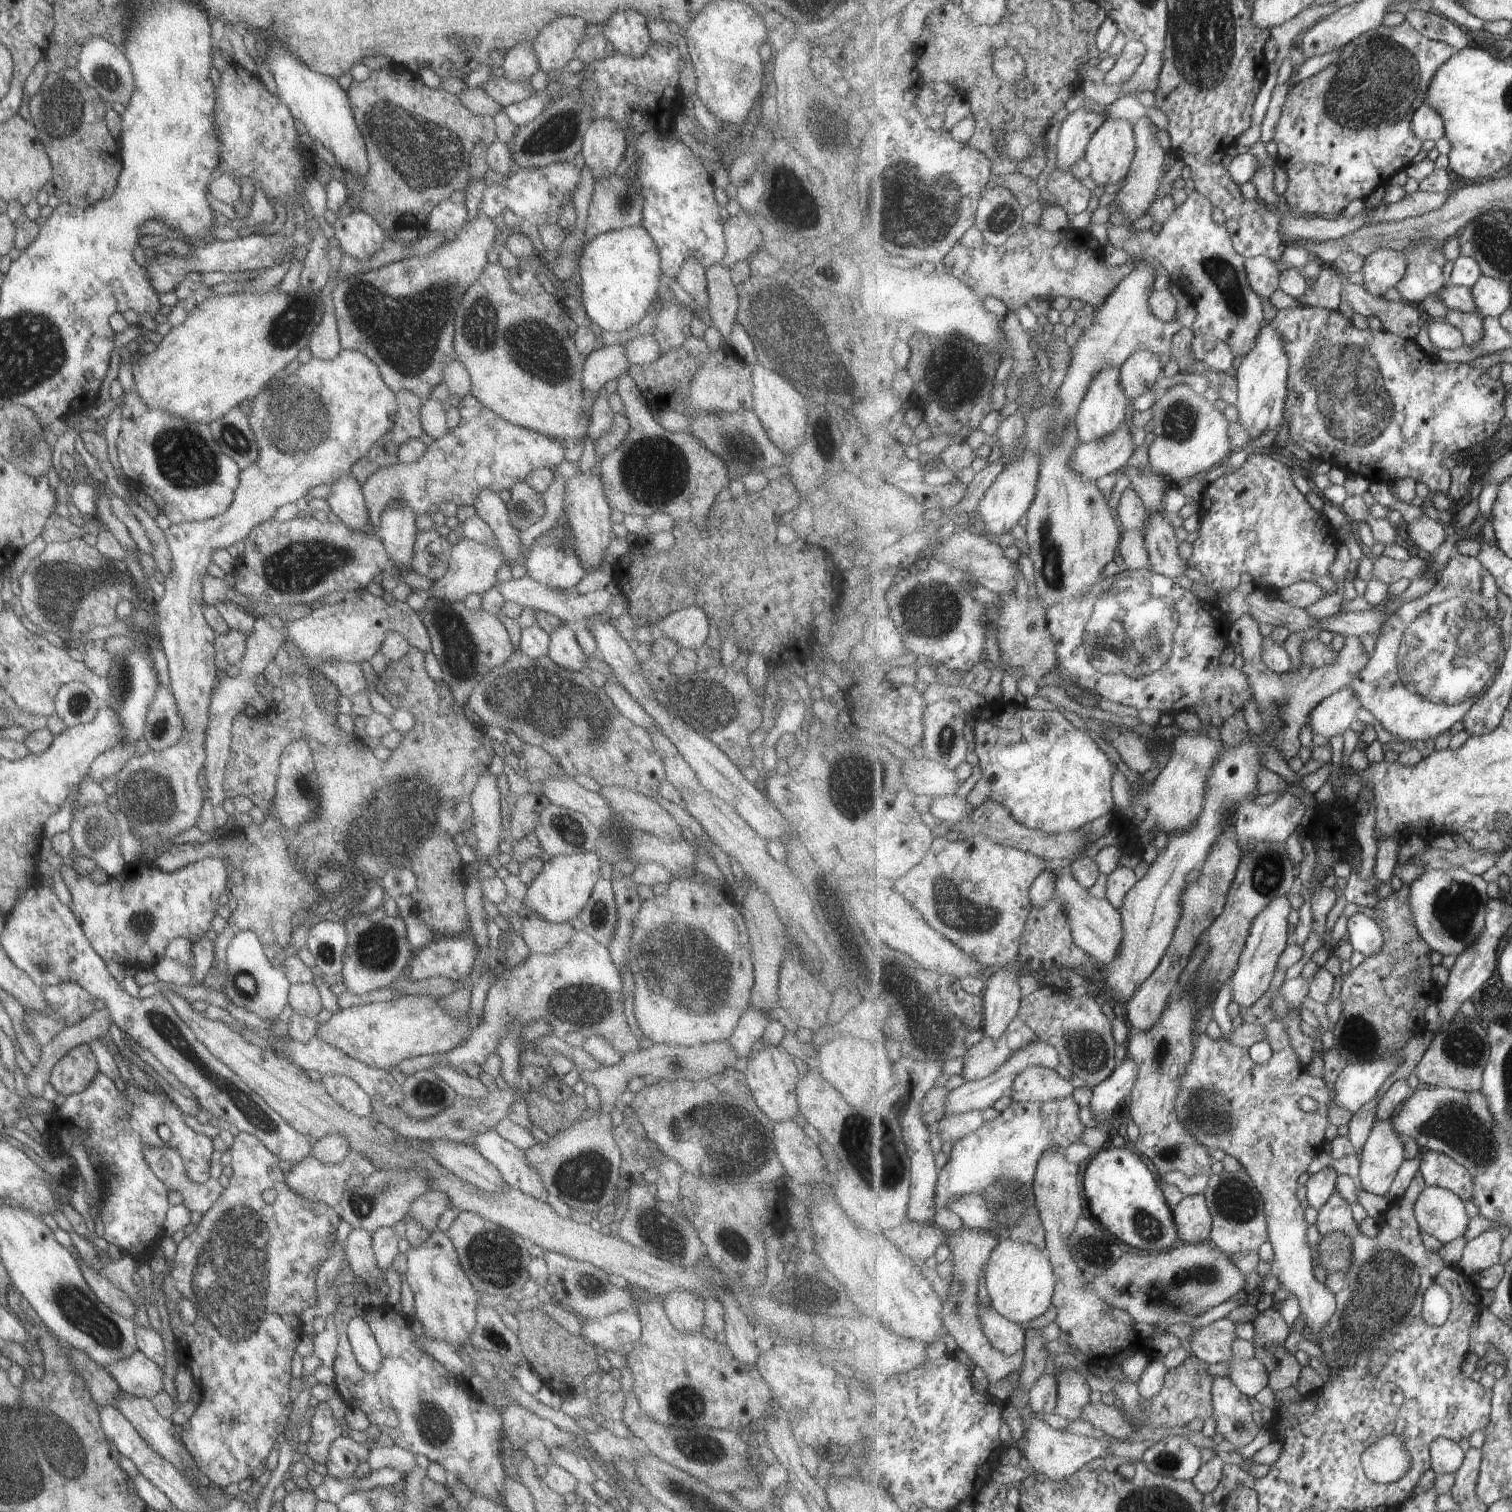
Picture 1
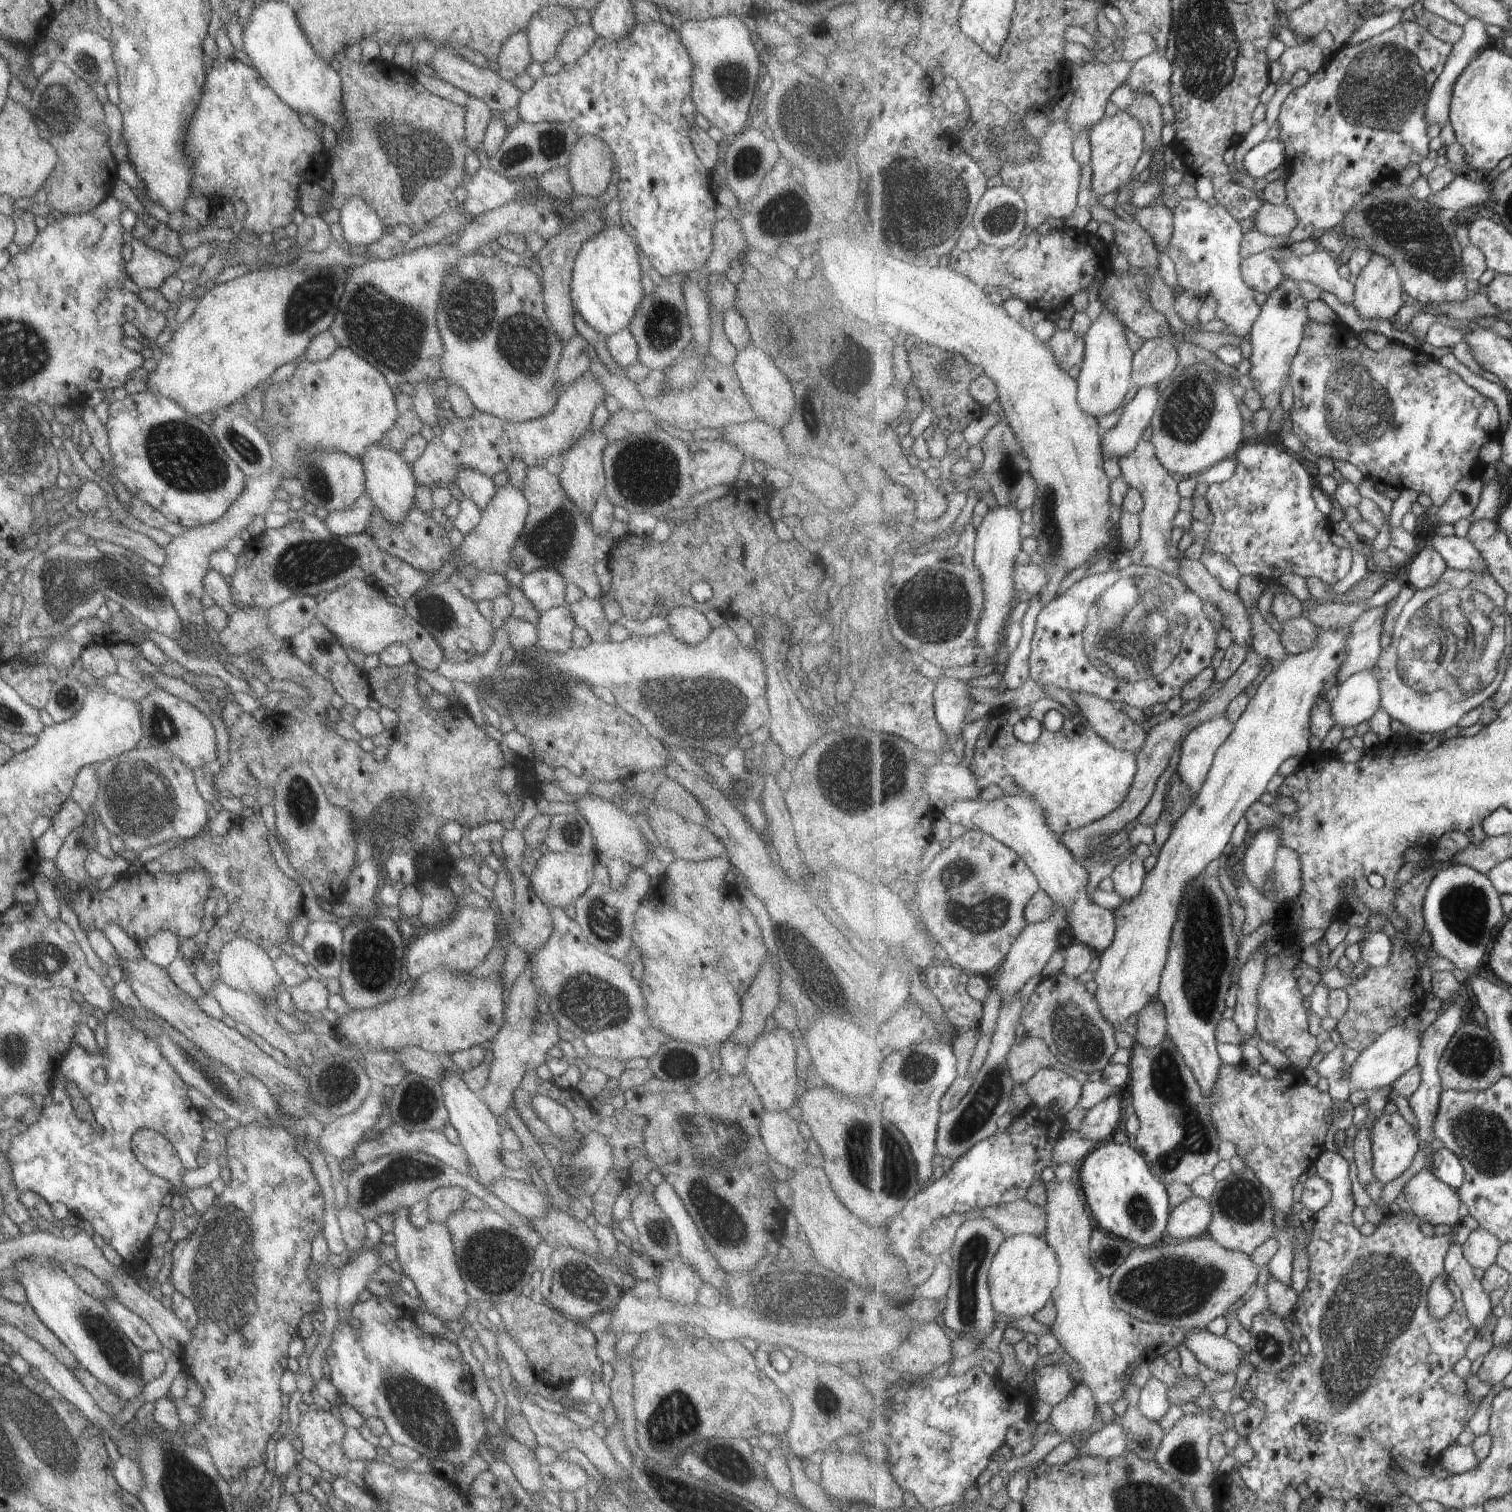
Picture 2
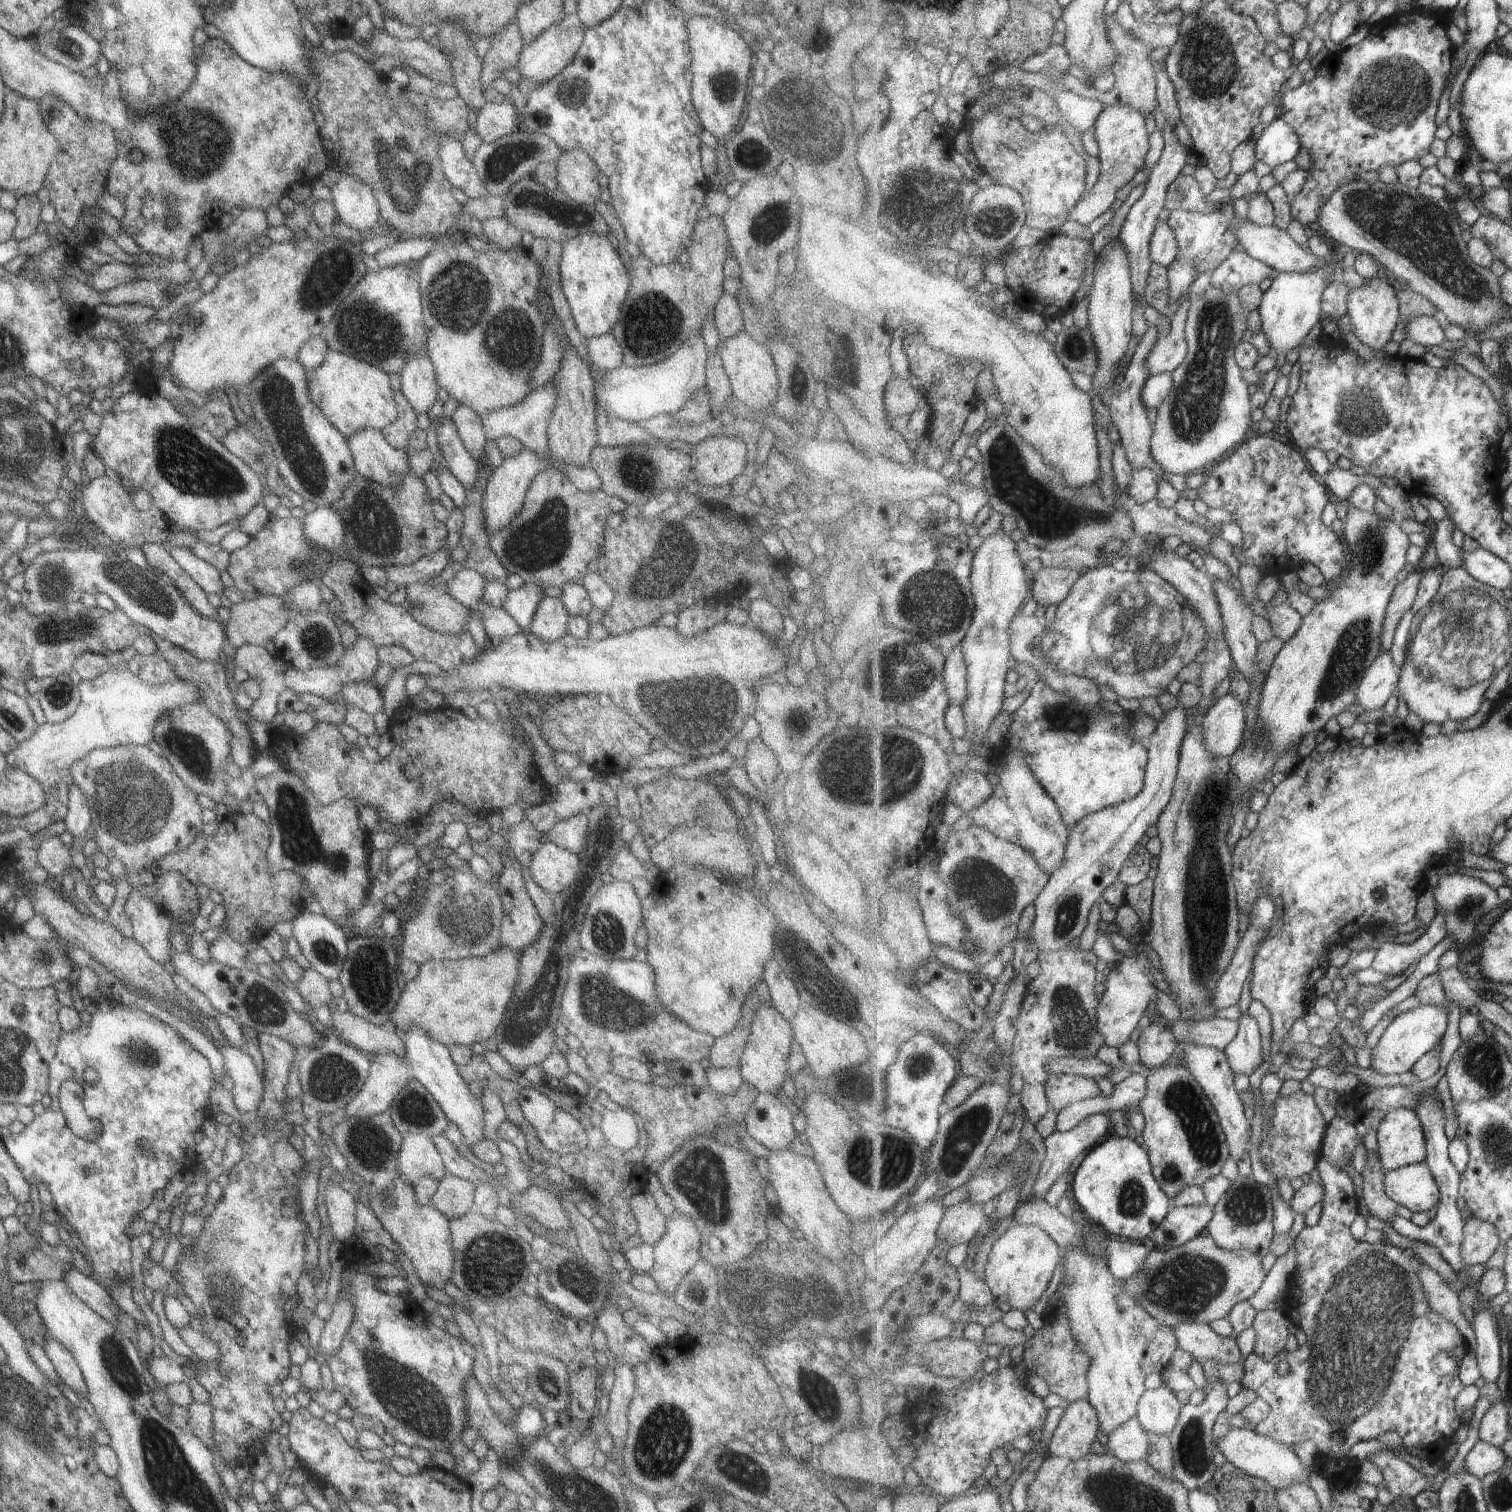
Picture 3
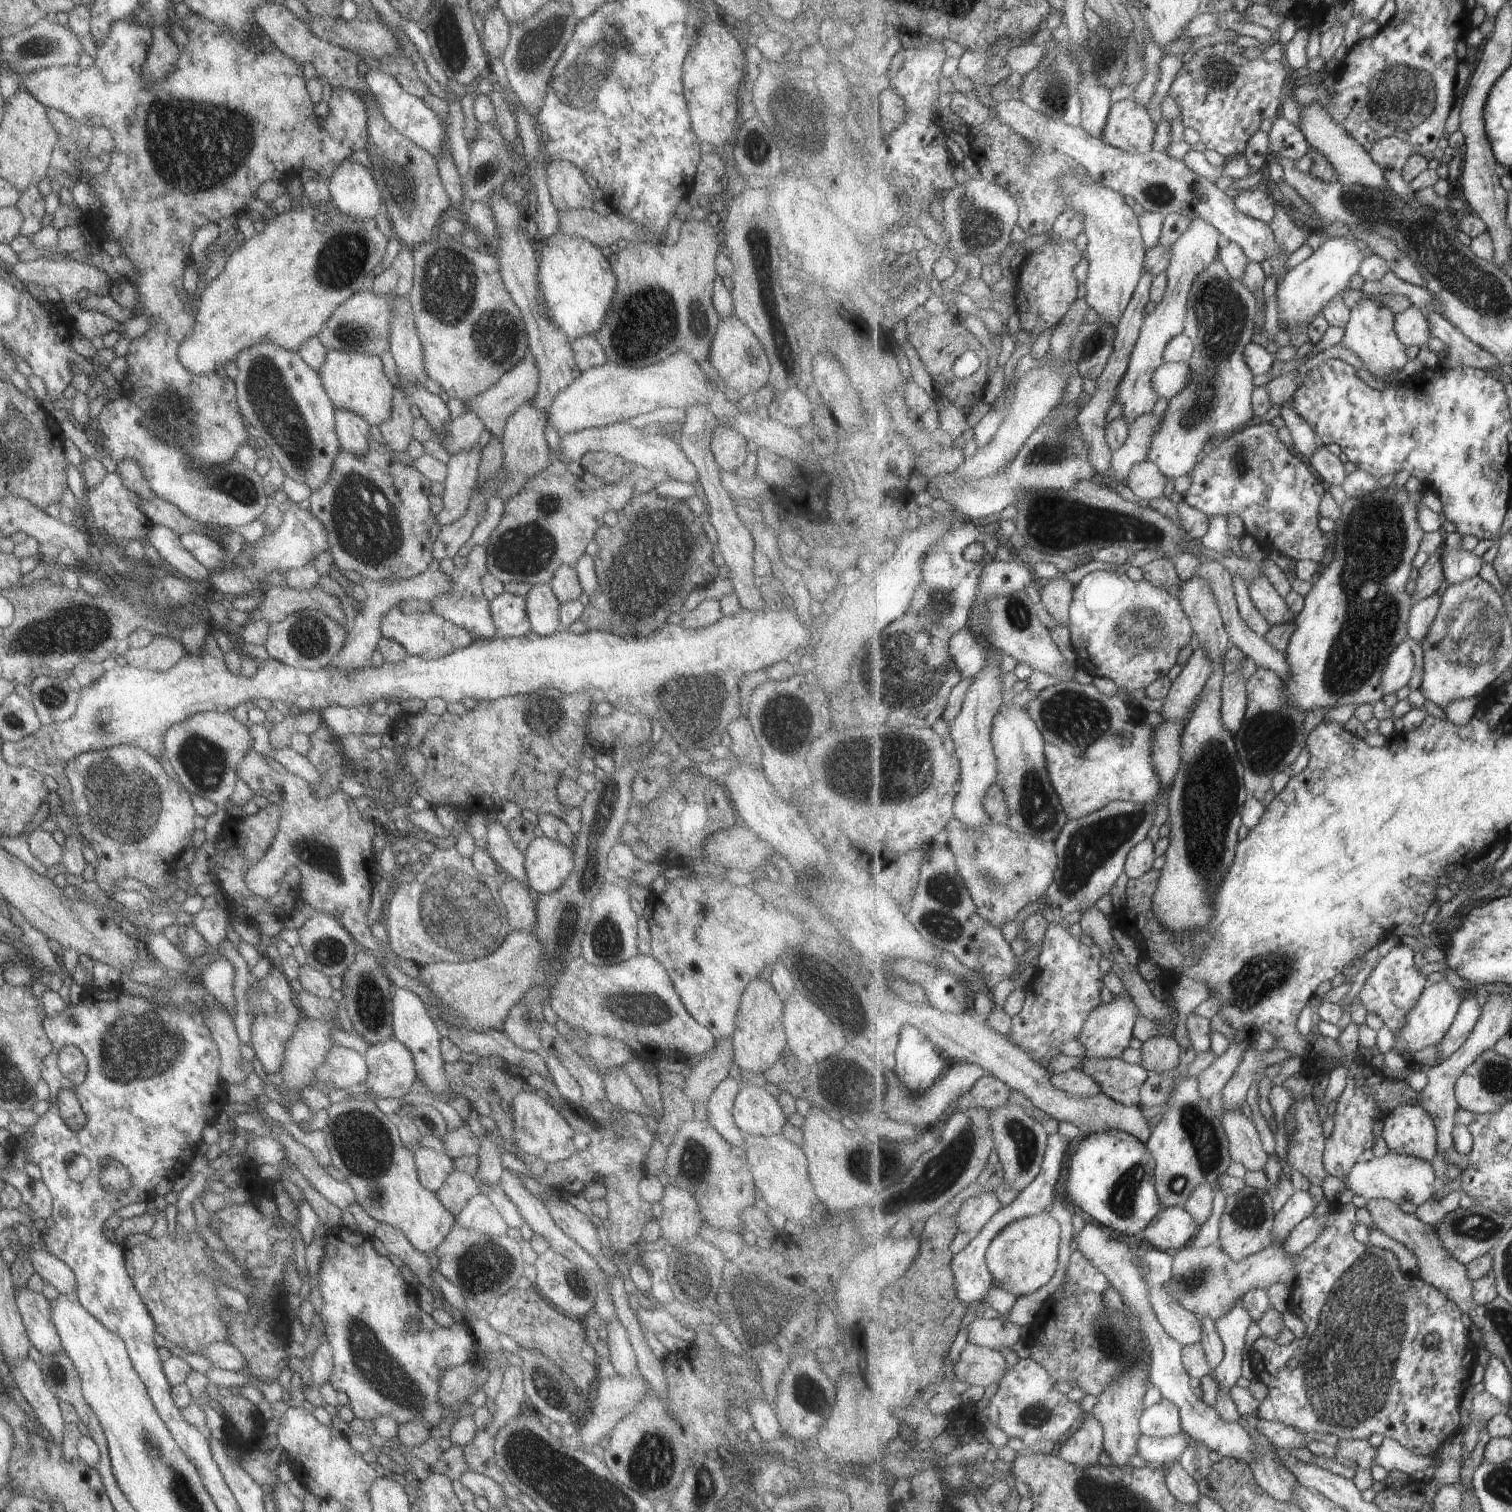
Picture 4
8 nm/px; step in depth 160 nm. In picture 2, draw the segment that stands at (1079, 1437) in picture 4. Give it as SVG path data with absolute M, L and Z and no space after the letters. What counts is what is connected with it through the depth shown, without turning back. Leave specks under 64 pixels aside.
M1081 1382L1063 1402L1052 1407L1048 1422L1053 1431L1077 1443L1081 1432L1089 1430L1089 1426L1093 1424L1095 1403L1097 1402L1091 1387Z

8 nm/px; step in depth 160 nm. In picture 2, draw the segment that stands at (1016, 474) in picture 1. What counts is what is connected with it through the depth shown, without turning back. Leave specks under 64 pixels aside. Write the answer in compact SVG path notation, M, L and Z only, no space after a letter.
M999 505L988 509L987 514L982 517L982 521L976 528L976 555L975 562L982 574L986 605L982 621L978 626L978 639L982 653L980 660L992 660L999 650L1001 642L1001 632L1005 624L1009 623L1008 616L1015 604L1019 601L1015 586L1015 571L1017 566L1017 552L1021 550L1021 526L1023 526L1023 516L1015 506Z

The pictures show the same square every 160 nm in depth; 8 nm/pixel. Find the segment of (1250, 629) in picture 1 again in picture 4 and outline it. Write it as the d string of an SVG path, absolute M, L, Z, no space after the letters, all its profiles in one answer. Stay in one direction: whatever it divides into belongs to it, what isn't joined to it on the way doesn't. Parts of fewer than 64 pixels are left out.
M1441 554L1428 556L1426 563L1418 569L1416 587L1411 595L1412 604L1432 597L1439 590L1443 578L1445 579L1445 573Z

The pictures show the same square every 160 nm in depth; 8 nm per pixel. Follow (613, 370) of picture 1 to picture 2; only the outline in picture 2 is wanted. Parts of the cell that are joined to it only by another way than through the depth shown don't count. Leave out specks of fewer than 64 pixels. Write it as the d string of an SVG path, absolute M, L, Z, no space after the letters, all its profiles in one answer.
M587 370L580 374L558 397L554 407L542 417L528 421L508 421L490 414L482 413L475 409L470 417L462 419L448 414L448 417L440 424L439 436L434 436L427 442L421 456L410 465L413 478L419 487L427 487L430 491L435 488L447 488L453 484L457 471L461 467L467 467L491 478L499 471L504 471L508 464L514 459L519 459L526 467L541 467L547 457L561 456L566 450L573 446L573 443L589 427L591 416L595 406L604 397L602 386L592 377Z

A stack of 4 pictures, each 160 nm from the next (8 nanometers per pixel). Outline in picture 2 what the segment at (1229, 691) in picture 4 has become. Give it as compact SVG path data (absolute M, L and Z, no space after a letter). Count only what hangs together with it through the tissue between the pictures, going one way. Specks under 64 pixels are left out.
M1223 714L1198 726L1186 736L1180 748L1176 772L1195 793L1205 784L1218 750L1231 736L1233 729L1234 724L1227 714Z

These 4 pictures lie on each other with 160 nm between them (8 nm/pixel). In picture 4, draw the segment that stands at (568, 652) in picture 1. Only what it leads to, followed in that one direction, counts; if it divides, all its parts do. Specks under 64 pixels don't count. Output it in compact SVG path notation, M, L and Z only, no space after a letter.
M535 583L524 598L529 631L549 636L558 627L559 602L548 583Z

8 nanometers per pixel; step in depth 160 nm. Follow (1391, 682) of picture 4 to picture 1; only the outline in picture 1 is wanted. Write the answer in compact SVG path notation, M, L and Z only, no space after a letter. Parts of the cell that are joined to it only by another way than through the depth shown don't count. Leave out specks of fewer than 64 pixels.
M1349 687L1332 694L1311 711L1308 724L1312 734L1319 734L1327 740L1343 735L1349 730L1351 722L1357 720L1359 706L1364 708L1358 696Z

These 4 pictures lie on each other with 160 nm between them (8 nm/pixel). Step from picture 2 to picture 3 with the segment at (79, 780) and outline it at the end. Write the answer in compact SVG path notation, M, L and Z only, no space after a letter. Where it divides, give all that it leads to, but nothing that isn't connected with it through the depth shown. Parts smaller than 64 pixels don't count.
M72 782L67 793L66 811L62 821L66 831L73 835L73 843L67 845L68 853L72 862L72 869L81 869L84 866L84 857L81 848L85 842L84 833L90 826L91 815L89 814L86 796Z

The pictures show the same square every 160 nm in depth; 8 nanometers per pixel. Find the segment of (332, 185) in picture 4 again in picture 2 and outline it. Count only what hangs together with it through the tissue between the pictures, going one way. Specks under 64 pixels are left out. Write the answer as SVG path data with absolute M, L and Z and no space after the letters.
M349 197L339 208L339 221L336 227L340 228L346 245L370 245L384 233L376 212L359 197Z

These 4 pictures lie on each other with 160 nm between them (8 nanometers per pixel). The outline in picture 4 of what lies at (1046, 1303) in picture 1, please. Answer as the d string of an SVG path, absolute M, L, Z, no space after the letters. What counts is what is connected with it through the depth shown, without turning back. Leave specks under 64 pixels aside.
M1049 1210L1010 1224L993 1240L986 1254L989 1270L999 1287L1017 1298L1036 1293L1055 1276L1059 1264L1061 1224Z

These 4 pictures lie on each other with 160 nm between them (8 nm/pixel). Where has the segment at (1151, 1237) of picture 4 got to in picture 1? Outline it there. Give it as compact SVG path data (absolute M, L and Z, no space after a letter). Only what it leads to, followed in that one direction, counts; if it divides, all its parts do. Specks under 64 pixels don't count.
M1186 1196L1177 1206L1172 1206L1173 1218L1179 1238L1185 1243L1209 1242L1212 1231L1212 1214L1206 1196Z

